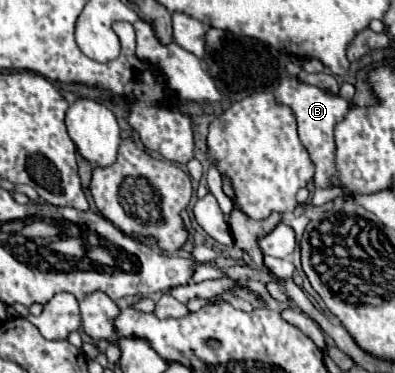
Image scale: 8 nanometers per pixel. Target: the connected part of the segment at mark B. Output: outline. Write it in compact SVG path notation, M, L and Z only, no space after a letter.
M289 77L285 81L281 81L281 85L275 89L275 101L281 105L291 107L295 119L297 119L297 131L299 131L299 139L305 145L305 149L311 155L311 161L315 165L315 175L313 175L313 183L317 189L331 189L333 187L333 177L337 175L337 167L335 167L335 137L333 137L333 129L335 125L347 115L347 111L351 109L351 103L339 95L333 95L329 91L323 91L315 85L307 85L295 77Z

